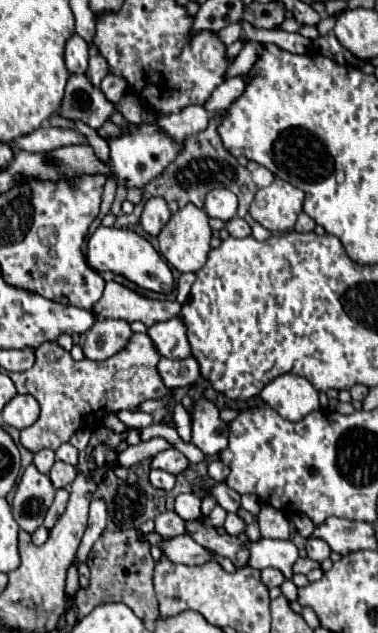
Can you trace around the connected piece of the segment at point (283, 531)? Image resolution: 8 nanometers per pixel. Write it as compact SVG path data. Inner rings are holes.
M269 504L261 506L261 512L257 514L259 520L259 530L263 538L277 538L277 540L287 540L291 534L289 522L285 514L277 508L271 508Z

